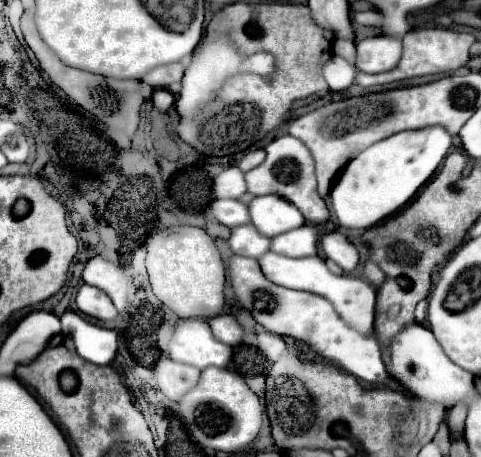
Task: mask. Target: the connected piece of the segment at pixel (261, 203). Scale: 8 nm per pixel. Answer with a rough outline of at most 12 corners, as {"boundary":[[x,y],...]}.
{"boundary":[[279,196],[249,202],[253,226],[267,238],[305,224]]}

